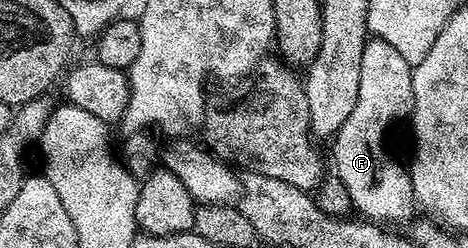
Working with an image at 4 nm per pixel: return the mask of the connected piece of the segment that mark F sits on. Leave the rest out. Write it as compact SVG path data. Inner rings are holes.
M369 39L362 54L360 89L358 91L356 105L354 106L350 116L348 116L346 121L343 122L343 126L337 130L332 140L332 143L334 143L332 146L332 162L336 170L334 171L335 177L340 180L344 184L346 190L348 190L348 194L353 204L353 209L357 213L360 213L363 217L366 217L374 222L381 222L384 224L389 224L388 222L404 222L409 218L410 214L416 210L416 201L414 199L414 192L411 186L409 169L403 161L401 163L394 155L390 154L388 150L388 140L390 138L390 134L400 122L405 123L409 119L410 112L414 108L414 99L412 98L412 72L413 67L404 60L404 58L402 58L402 55L398 52L398 50L396 50L396 48L394 48L394 46L388 44L388 42L382 39Z

